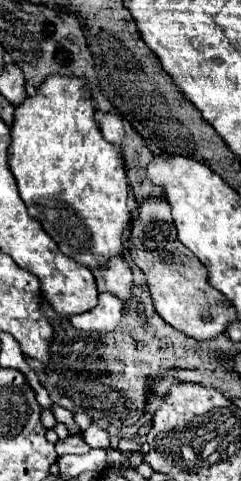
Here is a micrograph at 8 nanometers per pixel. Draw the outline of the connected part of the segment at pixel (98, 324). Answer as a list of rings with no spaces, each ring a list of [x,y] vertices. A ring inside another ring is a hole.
[[[103,292],[99,294],[99,304],[85,314],[71,316],[71,324],[73,328],[83,332],[105,334],[105,332],[113,332],[119,326],[121,316],[123,316],[123,304],[109,292]]]

